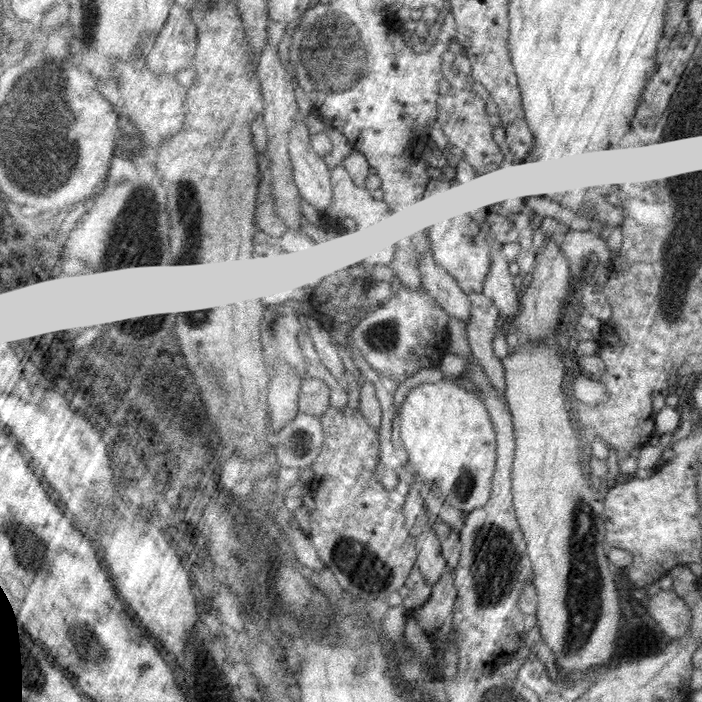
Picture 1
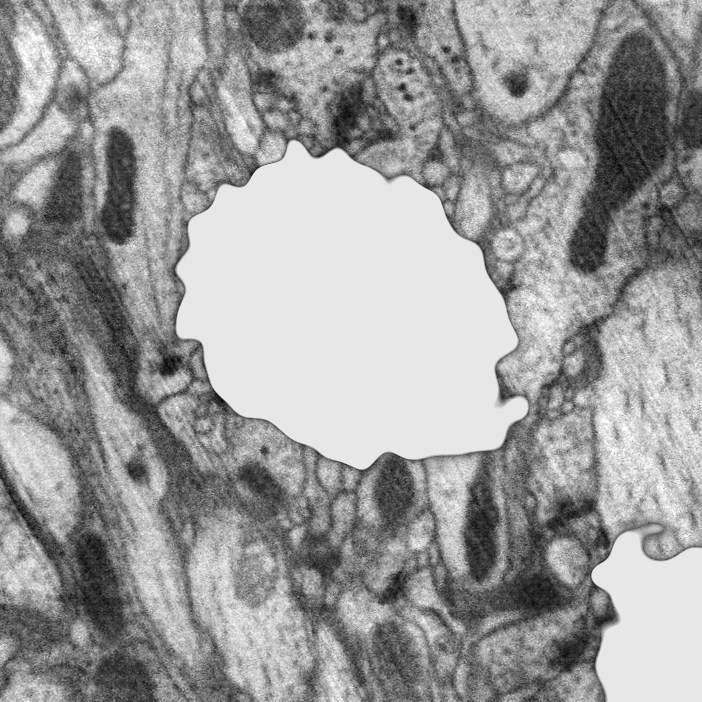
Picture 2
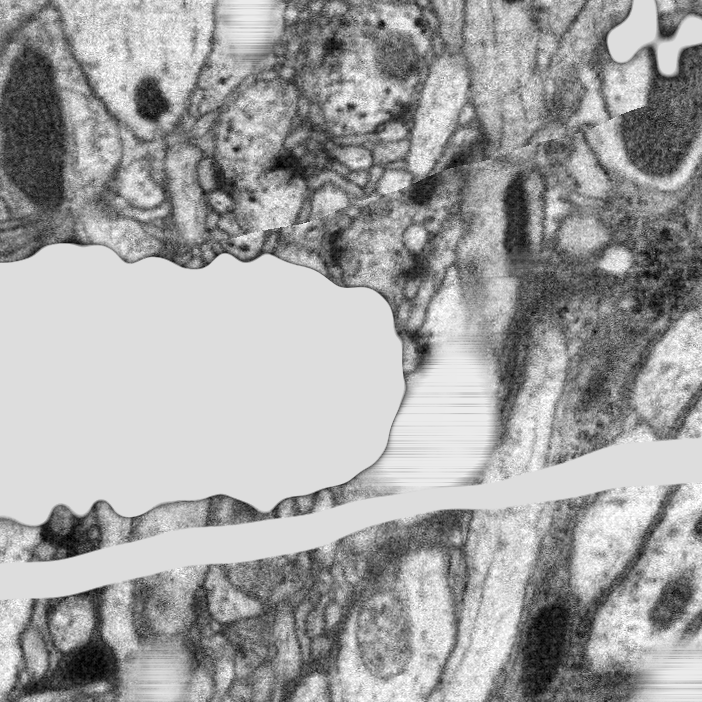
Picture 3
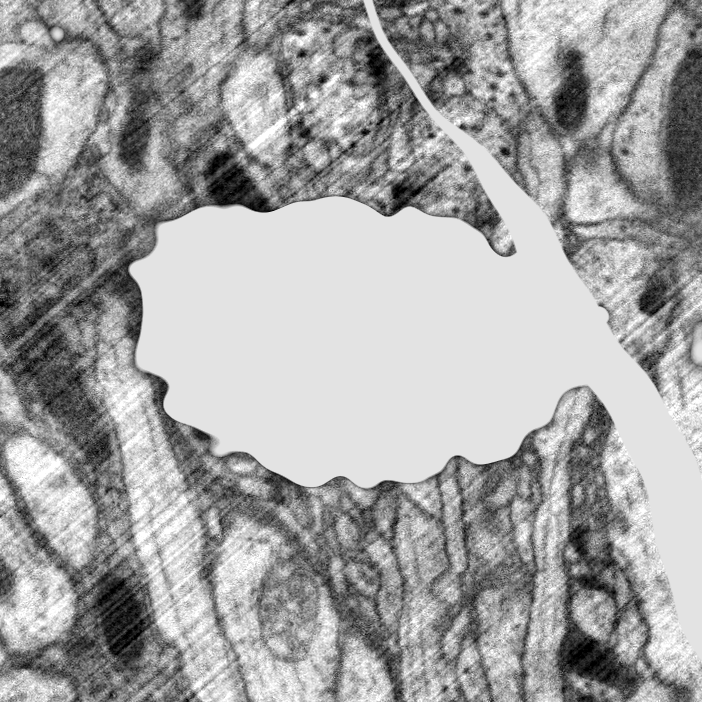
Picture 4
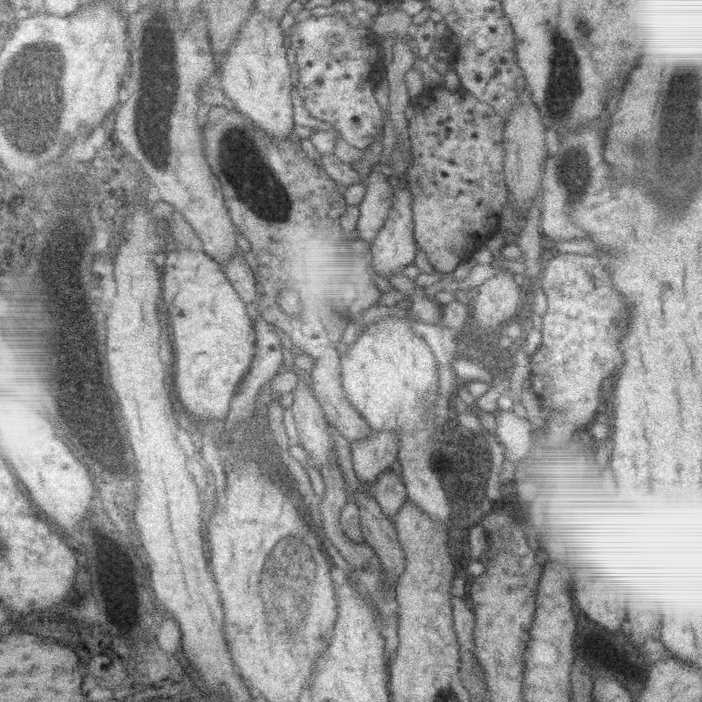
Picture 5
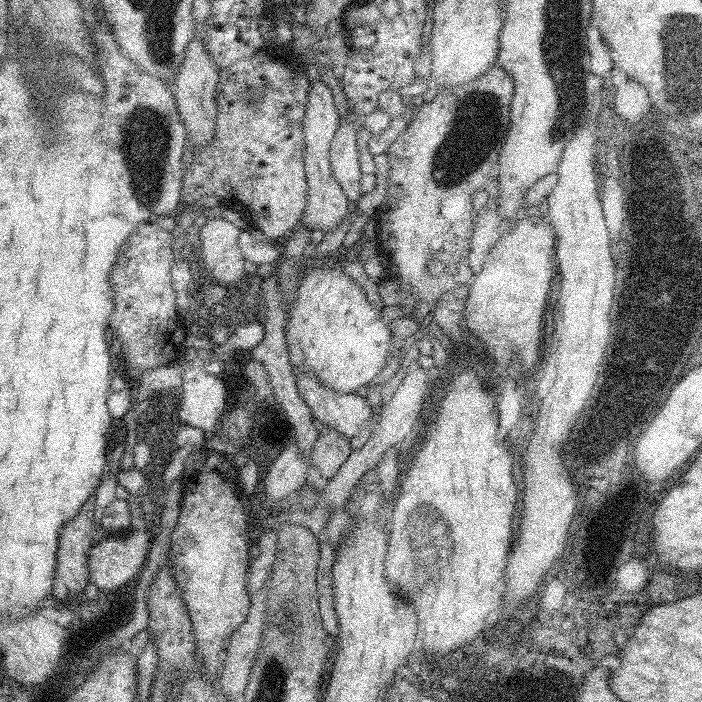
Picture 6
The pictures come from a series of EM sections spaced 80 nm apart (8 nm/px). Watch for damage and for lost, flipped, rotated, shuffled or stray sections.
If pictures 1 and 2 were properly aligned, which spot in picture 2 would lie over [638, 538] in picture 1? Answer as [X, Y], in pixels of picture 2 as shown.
[539, 482]

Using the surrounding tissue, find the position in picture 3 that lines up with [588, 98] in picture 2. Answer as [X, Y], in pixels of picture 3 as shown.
[80, 121]

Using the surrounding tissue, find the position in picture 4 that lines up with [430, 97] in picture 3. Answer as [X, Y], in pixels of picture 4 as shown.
[275, 118]

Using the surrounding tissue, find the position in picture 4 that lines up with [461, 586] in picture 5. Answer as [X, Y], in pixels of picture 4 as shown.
[462, 595]

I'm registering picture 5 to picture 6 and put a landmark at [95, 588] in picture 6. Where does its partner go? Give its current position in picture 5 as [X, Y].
[623, 623]

